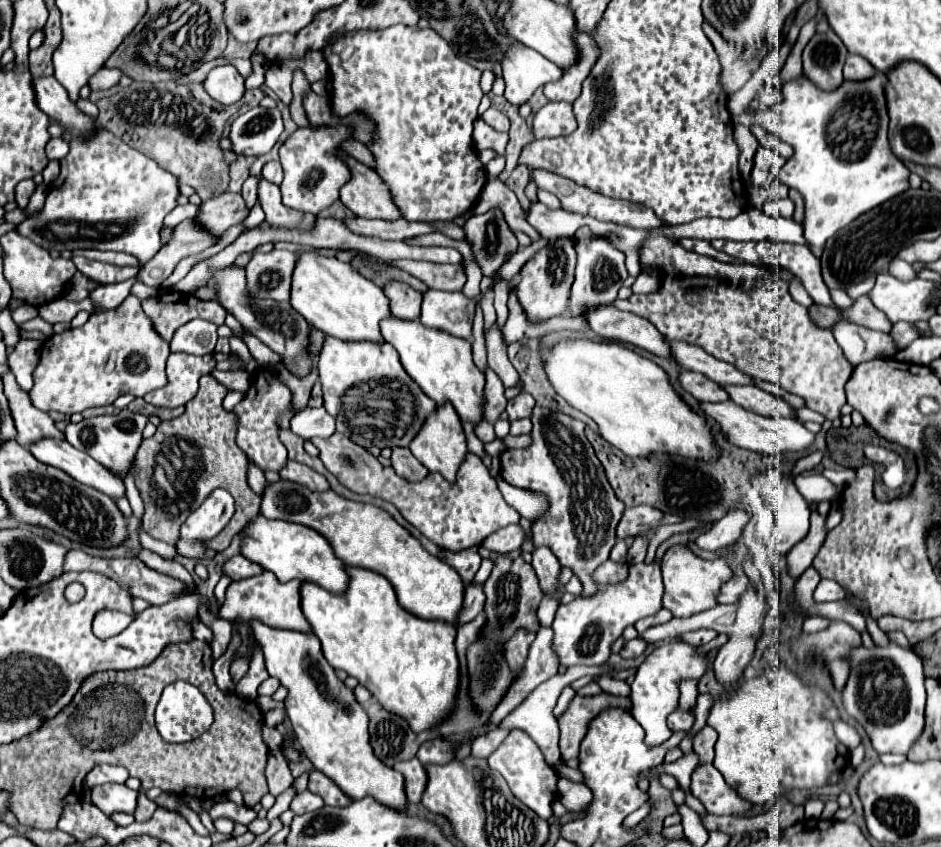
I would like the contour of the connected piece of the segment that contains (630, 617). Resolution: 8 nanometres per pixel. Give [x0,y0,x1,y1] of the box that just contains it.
[553,563,664,665]

